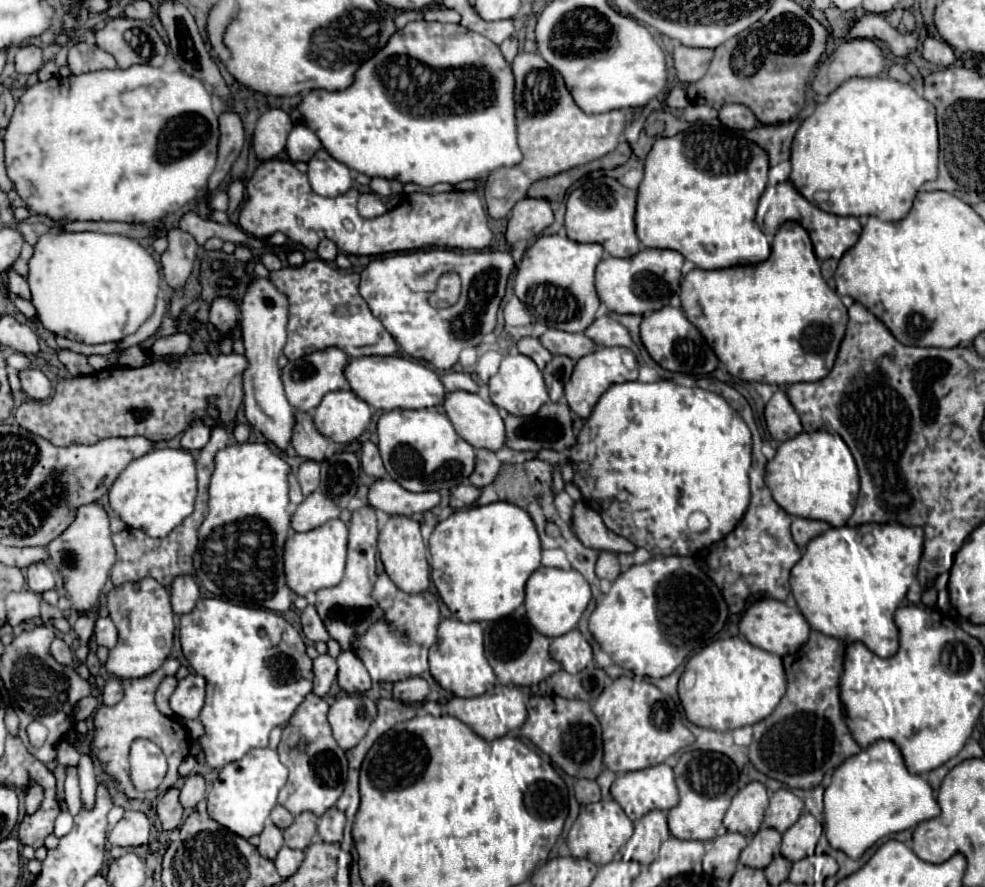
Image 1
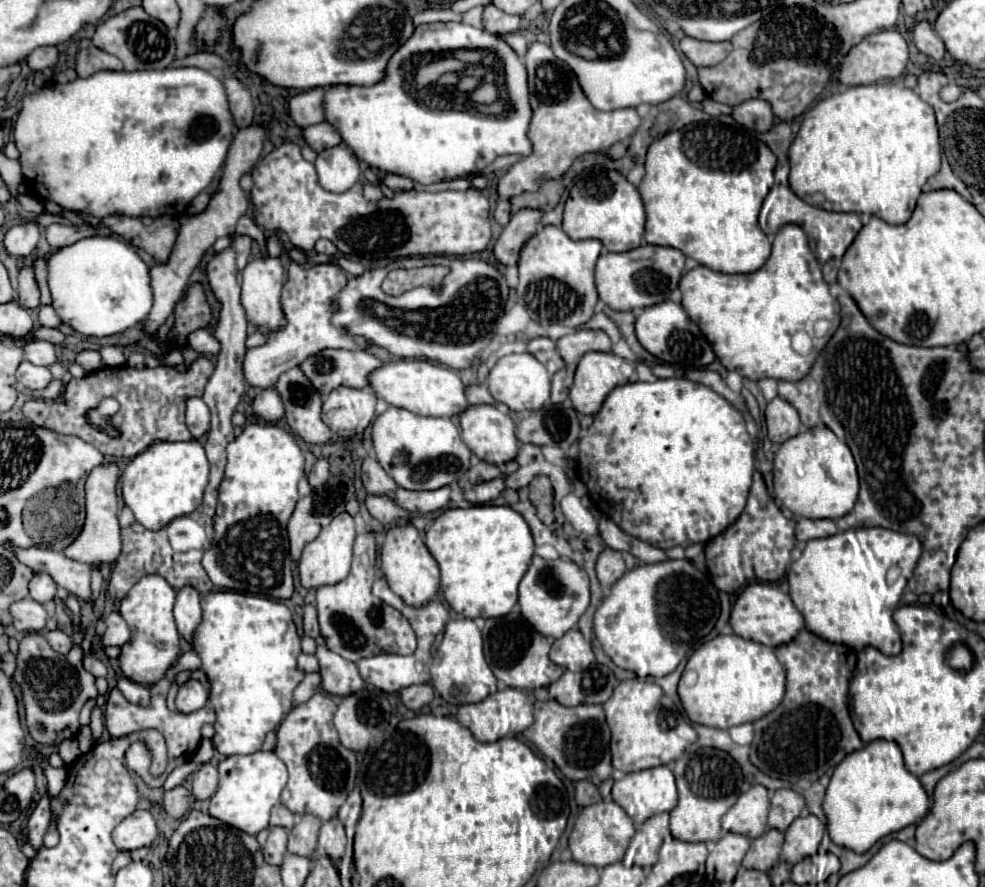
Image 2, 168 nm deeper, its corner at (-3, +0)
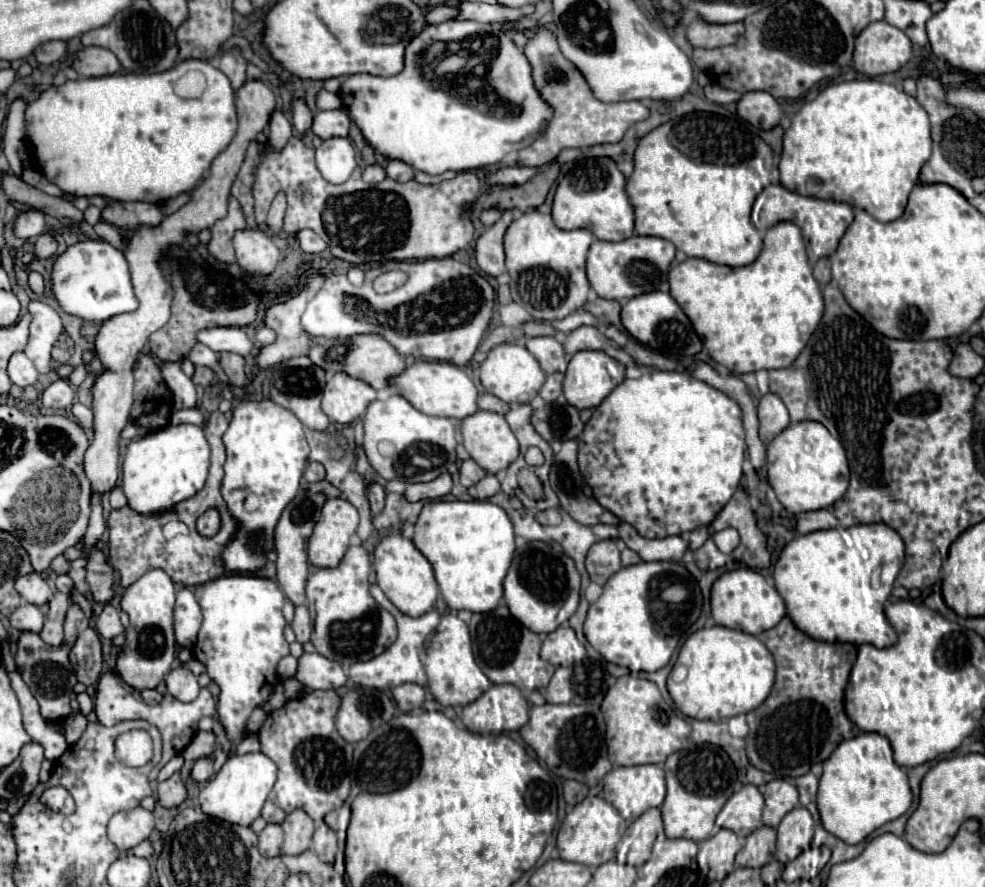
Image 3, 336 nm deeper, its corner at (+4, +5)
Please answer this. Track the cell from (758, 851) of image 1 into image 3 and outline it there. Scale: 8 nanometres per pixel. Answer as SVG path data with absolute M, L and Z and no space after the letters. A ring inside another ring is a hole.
M759 827L749 837L745 837L743 849L737 853L735 863L741 867L763 867L771 861L775 851L775 829Z

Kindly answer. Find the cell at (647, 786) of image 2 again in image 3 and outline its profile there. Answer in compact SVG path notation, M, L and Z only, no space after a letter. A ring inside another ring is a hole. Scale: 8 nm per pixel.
M637 765L637 767L615 767L605 775L603 787L605 799L623 815L627 823L635 821L641 813L653 807L661 807L665 799L665 771L663 765Z

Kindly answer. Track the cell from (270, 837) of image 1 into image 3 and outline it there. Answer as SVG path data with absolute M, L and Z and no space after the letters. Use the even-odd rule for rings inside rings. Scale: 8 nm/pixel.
M267 823L267 827L259 833L259 851L263 857L279 857L283 845L281 825Z

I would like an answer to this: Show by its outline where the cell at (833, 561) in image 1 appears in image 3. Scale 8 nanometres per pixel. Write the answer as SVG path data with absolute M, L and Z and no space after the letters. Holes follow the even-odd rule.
M885 523L835 527L795 537L781 551L773 579L787 605L787 615L809 637L891 647L897 643L897 635L883 613L883 605L891 595L903 559L905 543Z

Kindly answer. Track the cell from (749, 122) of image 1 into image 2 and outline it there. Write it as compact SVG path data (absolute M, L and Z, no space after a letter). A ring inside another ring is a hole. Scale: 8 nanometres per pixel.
M758 98L738 104L732 110L732 118L738 124L742 124L750 130L756 130L756 132L768 132L774 126L774 114L772 114L770 104L764 100L758 100Z

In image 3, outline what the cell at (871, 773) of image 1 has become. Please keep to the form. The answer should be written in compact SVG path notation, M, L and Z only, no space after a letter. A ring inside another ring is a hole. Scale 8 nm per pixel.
M861 733L843 741L823 763L817 808L821 823L845 843L861 843L877 827L901 817L913 803L907 773L895 765L891 745L879 733Z

